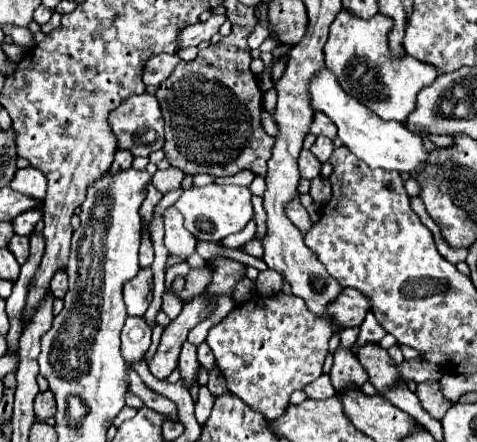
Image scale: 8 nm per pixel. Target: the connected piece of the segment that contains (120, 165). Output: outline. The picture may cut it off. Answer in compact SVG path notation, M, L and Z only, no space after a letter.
M117 150L117 152L115 152L115 160L113 160L113 164L111 164L111 170L109 170L109 172L129 170L129 168L131 168L131 162L133 162L131 152L127 152L127 150Z

